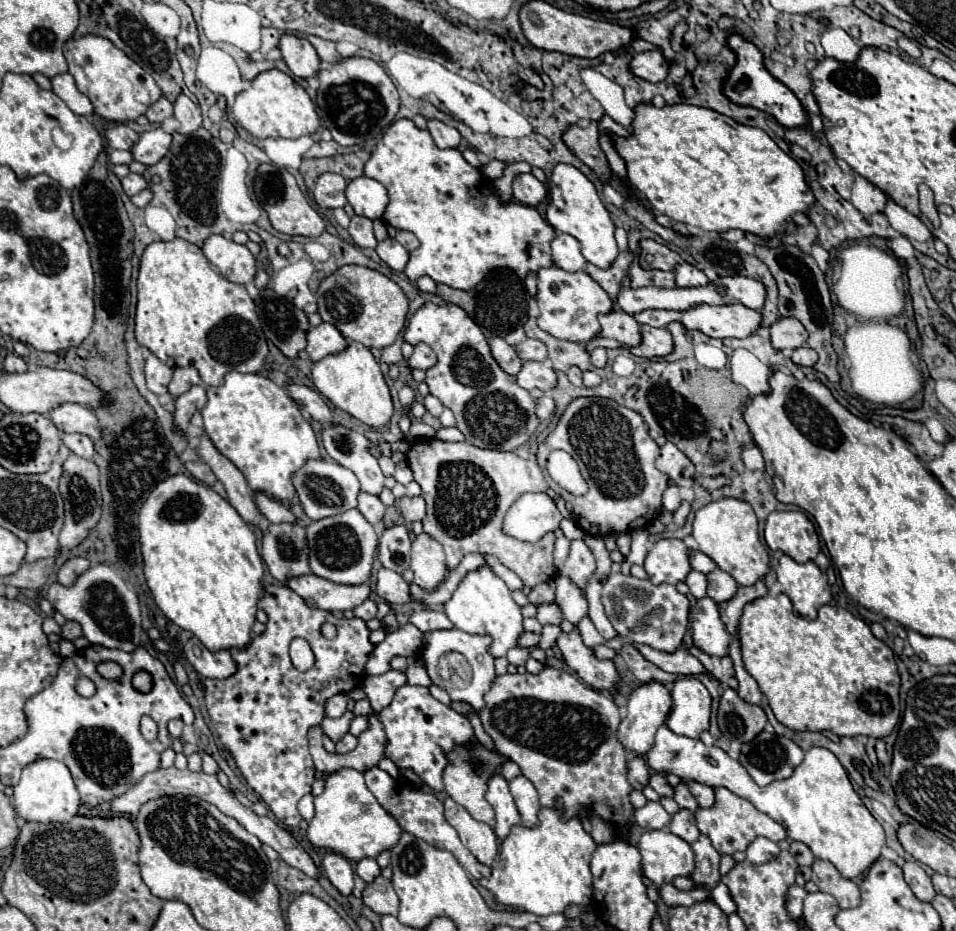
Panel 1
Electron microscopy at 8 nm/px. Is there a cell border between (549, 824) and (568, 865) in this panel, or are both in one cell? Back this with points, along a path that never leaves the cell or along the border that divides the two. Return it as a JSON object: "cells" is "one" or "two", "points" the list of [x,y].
{"cells":"one","points":[[543,830],[566,867]]}

